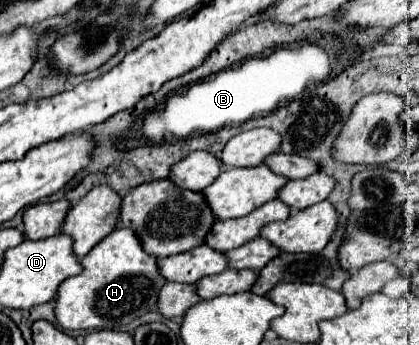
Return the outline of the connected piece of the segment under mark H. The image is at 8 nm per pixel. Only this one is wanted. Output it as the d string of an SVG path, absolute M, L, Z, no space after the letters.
M115 229L101 243L97 243L89 255L81 259L85 269L77 277L69 277L69 281L61 283L55 299L55 315L57 325L61 329L121 329L133 321L133 317L141 317L147 311L155 309L159 291L167 283L167 279L159 271L159 263L155 255L143 251L141 241L131 229Z

